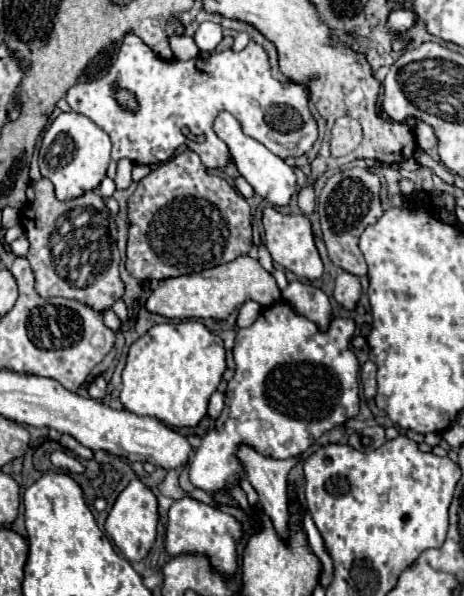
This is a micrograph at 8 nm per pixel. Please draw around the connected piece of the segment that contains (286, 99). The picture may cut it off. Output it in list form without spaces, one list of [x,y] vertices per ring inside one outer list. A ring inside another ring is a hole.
[[[128,35],[128,37],[124,37],[124,41],[120,45],[120,51],[118,51],[118,57],[116,57],[112,69],[102,79],[72,85],[68,89],[66,101],[72,107],[72,111],[90,117],[100,129],[104,129],[110,135],[112,161],[108,167],[108,177],[114,179],[112,173],[114,173],[116,163],[120,159],[130,159],[136,165],[142,165],[142,163],[144,165],[158,165],[158,163],[168,161],[180,145],[188,145],[188,149],[196,151],[202,159],[202,163],[206,165],[206,169],[226,167],[230,163],[230,149],[226,147],[226,143],[222,139],[218,139],[218,135],[212,129],[212,121],[220,111],[232,113],[240,121],[242,131],[246,135],[254,137],[256,141],[280,145],[278,155],[282,155],[284,159],[294,153],[294,147],[300,147],[300,155],[306,155],[318,137],[318,123],[310,115],[310,107],[308,107],[307,88],[305,85],[295,82],[280,83],[280,81],[276,81],[270,73],[270,61],[268,61],[266,49],[256,41],[250,41],[242,51],[228,49],[228,51],[212,53],[206,59],[198,57],[198,59],[190,59],[190,61],[180,61],[180,59],[166,61],[166,59],[154,55],[154,51],[140,37]],[[114,83],[136,93],[138,103],[140,103],[140,109],[136,113],[128,113],[128,111],[118,107],[118,103],[112,97]],[[182,127],[190,127],[192,133],[196,133],[196,135],[202,133],[202,135],[206,135],[206,139],[202,143],[190,141],[182,133]]]

